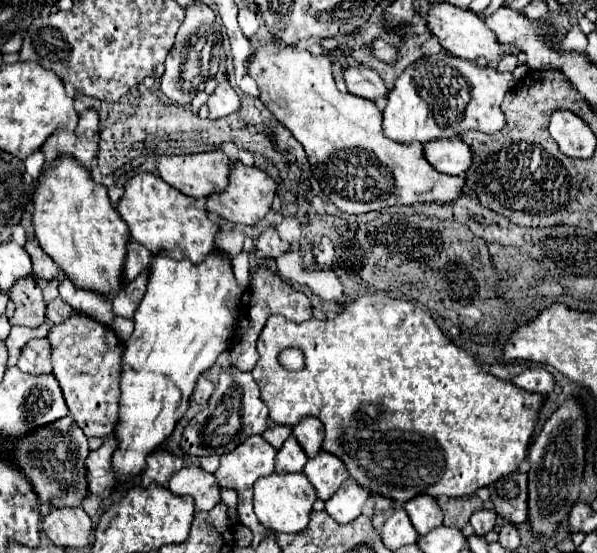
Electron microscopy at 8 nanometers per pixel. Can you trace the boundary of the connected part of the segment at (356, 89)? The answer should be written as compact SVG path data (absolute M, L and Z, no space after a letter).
M364 66L344 68L344 82L346 82L350 94L356 94L356 96L362 96L368 100L376 100L376 98L382 98L388 94L380 76Z

